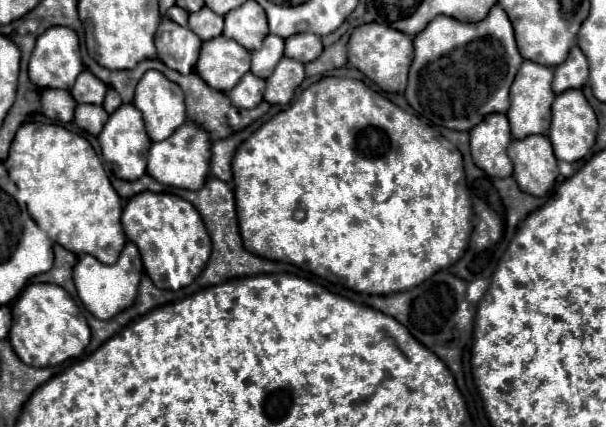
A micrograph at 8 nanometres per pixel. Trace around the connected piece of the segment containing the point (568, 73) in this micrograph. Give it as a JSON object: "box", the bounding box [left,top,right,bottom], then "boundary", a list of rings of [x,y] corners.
{"box":[552,46,588,94],"boundary":[[[574,46],[566,58],[566,62],[562,62],[560,66],[554,68],[554,82],[552,82],[552,90],[556,94],[562,94],[564,90],[570,88],[582,88],[588,80],[588,62],[586,56],[582,54],[582,50],[578,46]]]}

